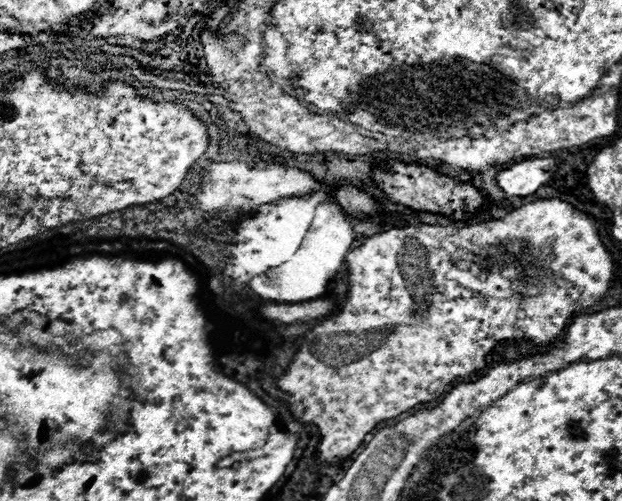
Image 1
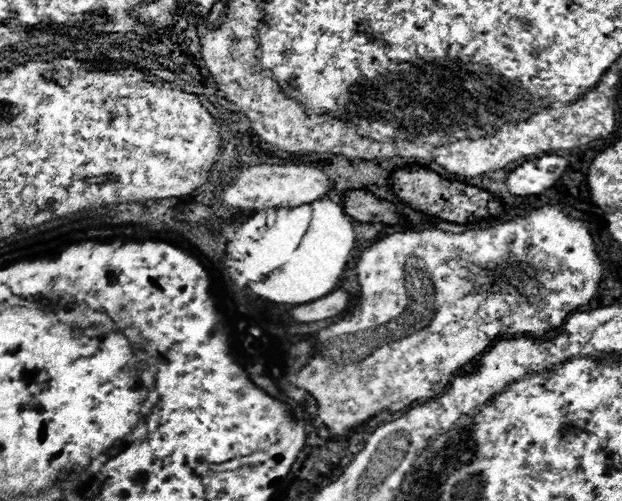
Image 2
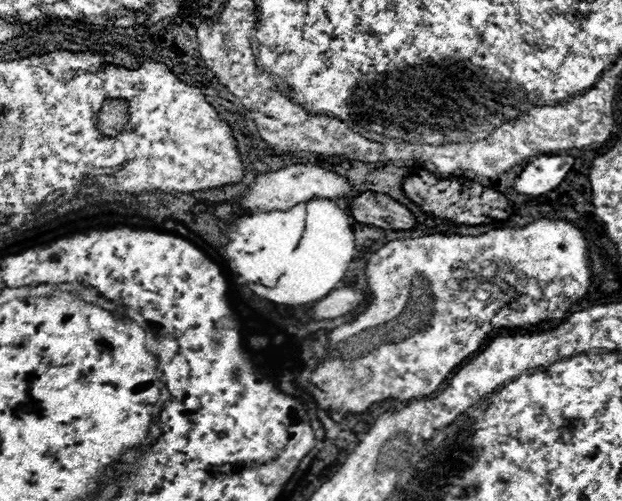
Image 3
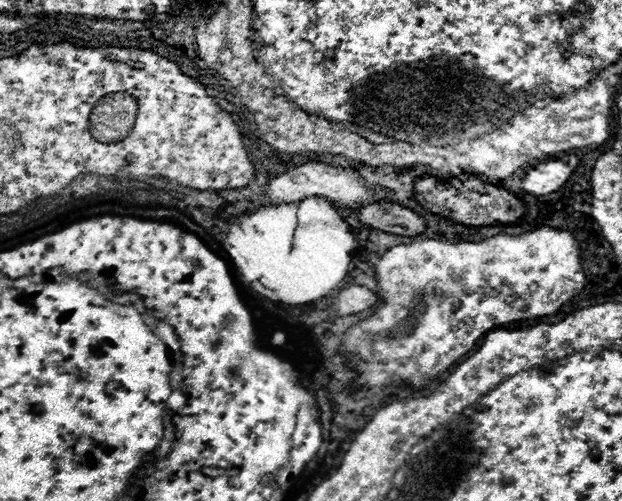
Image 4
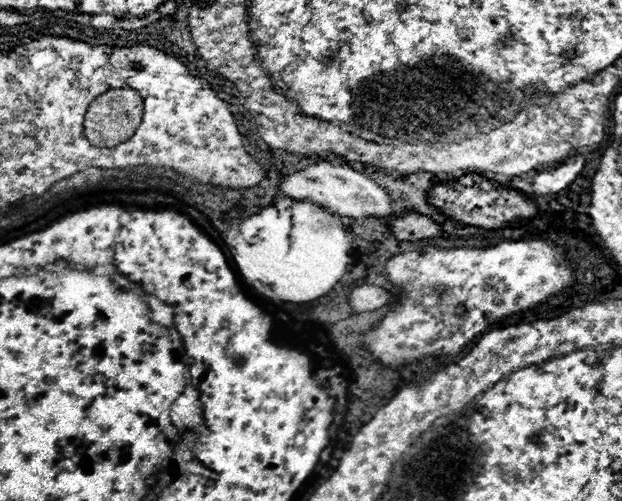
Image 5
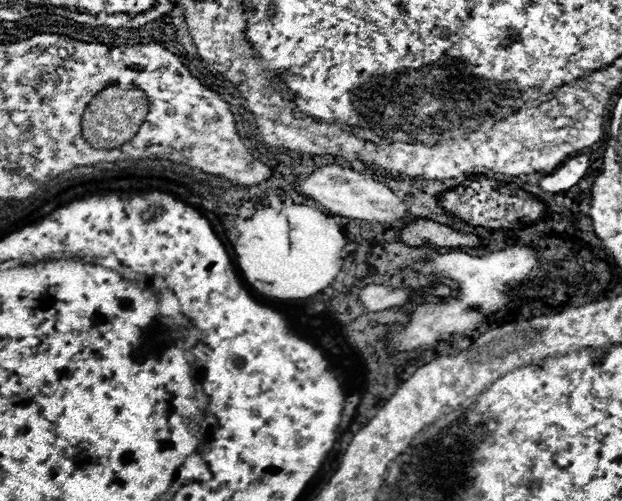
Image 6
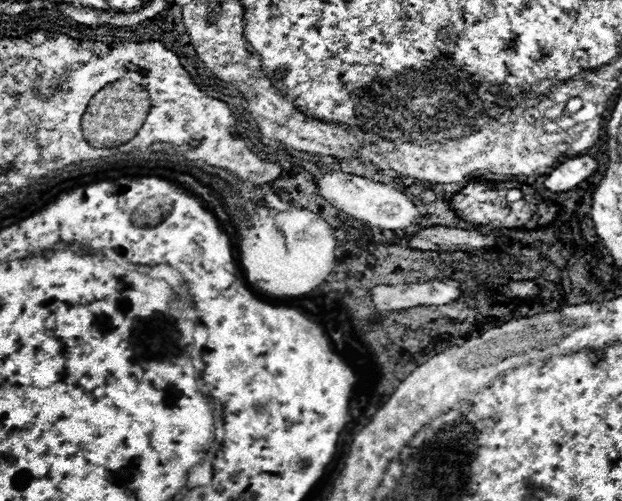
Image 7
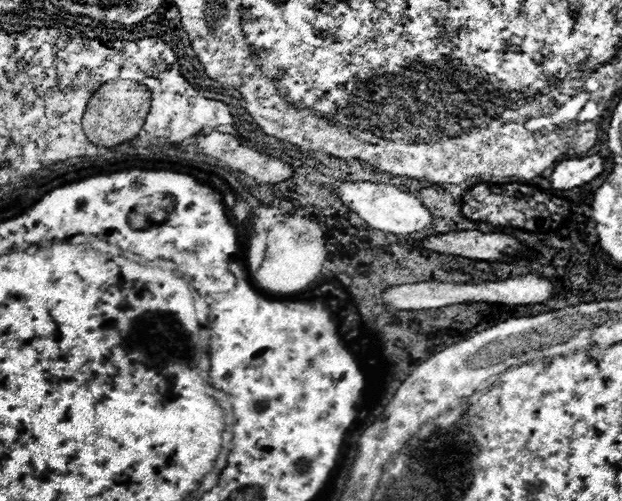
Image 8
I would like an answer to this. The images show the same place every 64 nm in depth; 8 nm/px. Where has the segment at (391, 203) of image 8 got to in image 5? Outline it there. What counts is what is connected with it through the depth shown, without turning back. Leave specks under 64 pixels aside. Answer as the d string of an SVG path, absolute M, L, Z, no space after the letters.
M318 162L318 164L304 168L304 170L294 172L292 176L282 178L282 182L278 184L278 192L286 198L292 198L292 200L312 200L338 216L386 218L386 216L396 214L394 206L390 204L388 194L378 184L374 184L362 172L352 170L350 166L336 166L330 162Z

